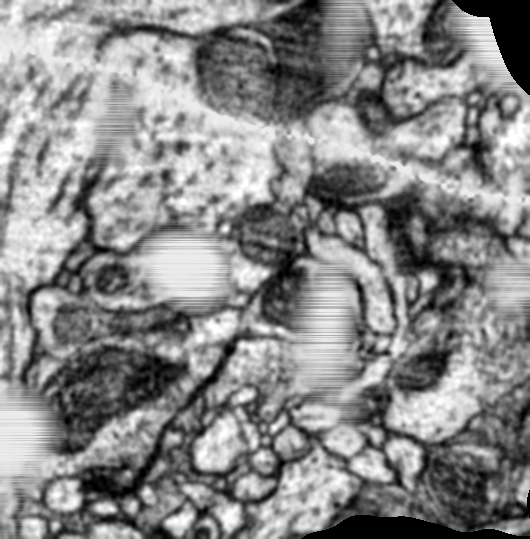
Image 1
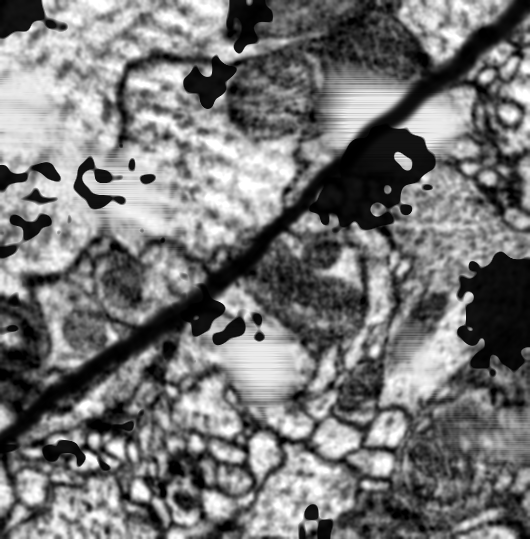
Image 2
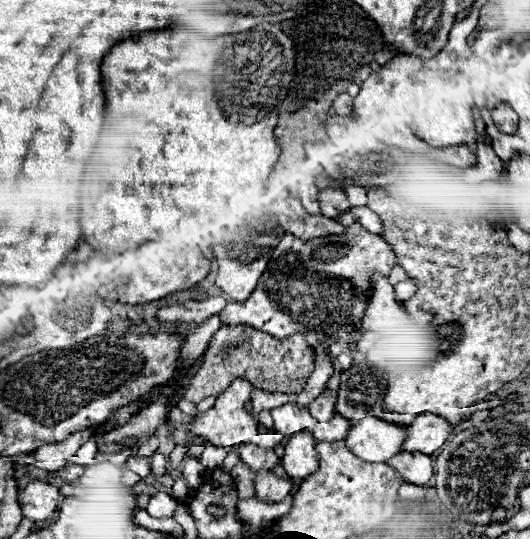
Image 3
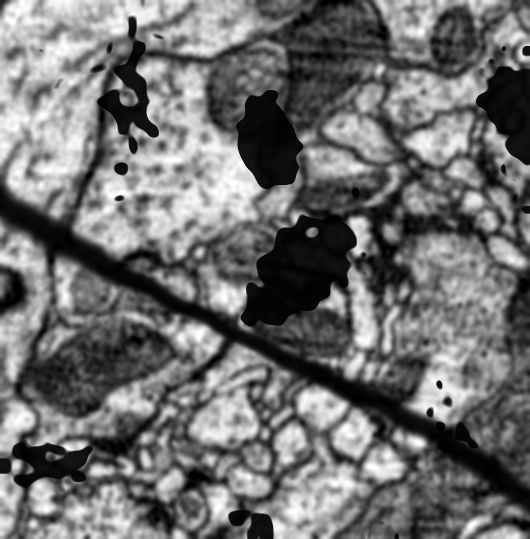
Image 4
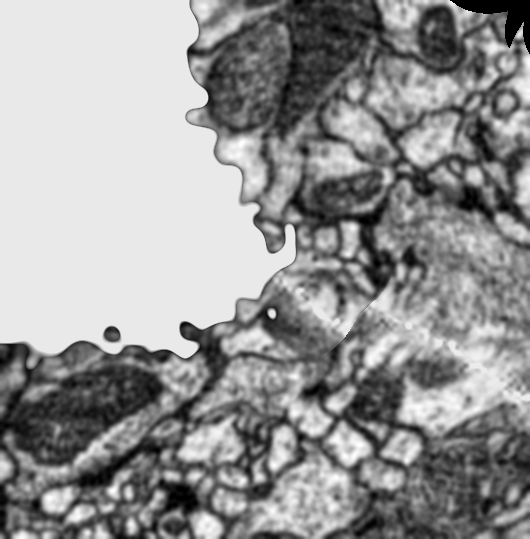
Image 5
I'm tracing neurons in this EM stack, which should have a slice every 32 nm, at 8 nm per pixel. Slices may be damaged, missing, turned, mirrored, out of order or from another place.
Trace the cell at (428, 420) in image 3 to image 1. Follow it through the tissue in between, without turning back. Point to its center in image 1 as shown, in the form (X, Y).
(405, 454)

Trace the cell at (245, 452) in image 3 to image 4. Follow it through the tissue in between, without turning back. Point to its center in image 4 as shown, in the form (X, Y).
(258, 456)

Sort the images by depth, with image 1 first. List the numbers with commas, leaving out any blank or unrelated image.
1, 4, 5, 2, 3

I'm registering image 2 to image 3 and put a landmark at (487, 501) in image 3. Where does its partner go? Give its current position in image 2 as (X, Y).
(458, 493)

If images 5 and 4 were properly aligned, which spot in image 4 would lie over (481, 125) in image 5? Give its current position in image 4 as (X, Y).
(485, 148)

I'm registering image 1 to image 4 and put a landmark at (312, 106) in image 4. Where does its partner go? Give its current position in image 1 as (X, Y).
(304, 98)

